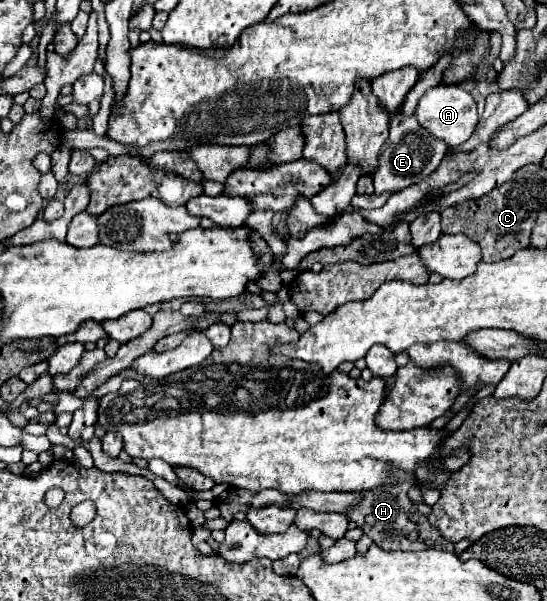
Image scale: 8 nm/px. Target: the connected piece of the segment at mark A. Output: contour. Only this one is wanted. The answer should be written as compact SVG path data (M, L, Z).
M440 84L436 88L430 88L420 98L420 102L414 110L414 116L418 118L418 122L424 130L428 130L434 138L444 140L450 148L466 142L478 124L478 112L476 112L474 98L456 84Z

